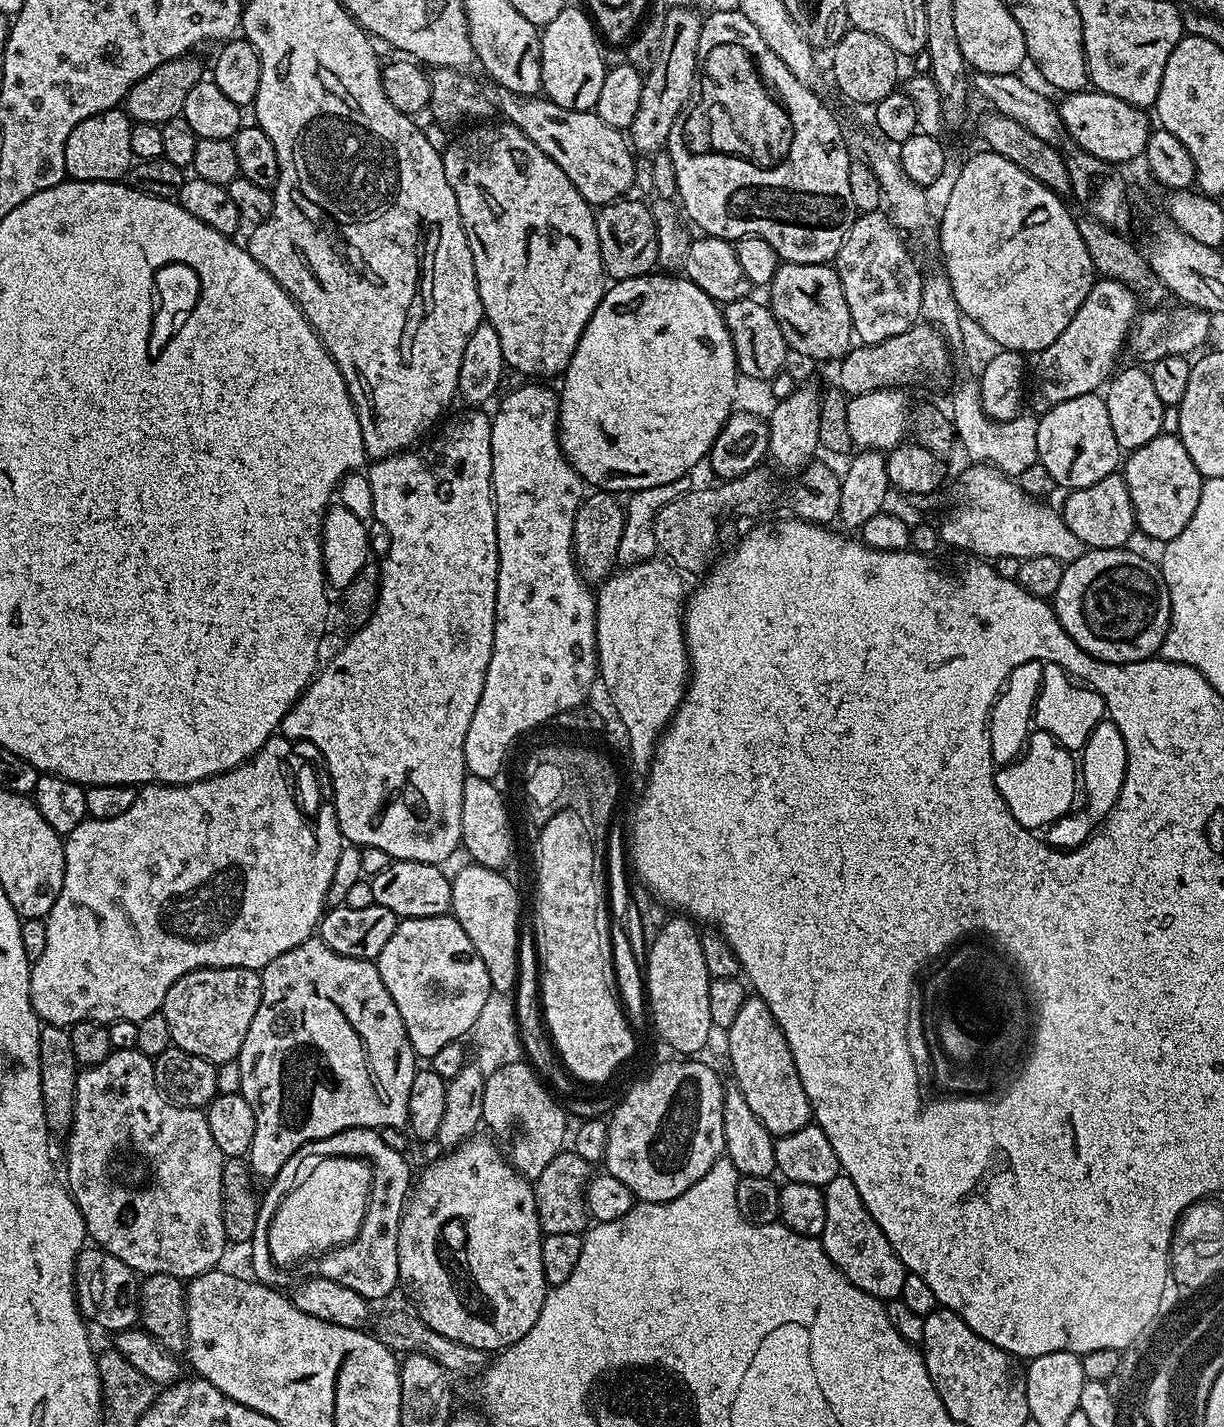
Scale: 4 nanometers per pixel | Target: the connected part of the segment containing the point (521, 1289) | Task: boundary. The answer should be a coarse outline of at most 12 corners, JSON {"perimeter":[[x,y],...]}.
{"perimeter":[[487,1135],[404,1207],[400,1284],[496,1354],[550,1285],[533,1185]]}

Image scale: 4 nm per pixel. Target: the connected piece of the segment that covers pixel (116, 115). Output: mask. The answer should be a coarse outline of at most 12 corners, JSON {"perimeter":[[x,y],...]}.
{"perimeter":[[119,107],[66,138],[73,180],[127,177],[133,121]]}

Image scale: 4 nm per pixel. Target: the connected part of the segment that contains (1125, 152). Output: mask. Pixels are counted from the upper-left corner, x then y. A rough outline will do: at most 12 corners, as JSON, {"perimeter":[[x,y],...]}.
{"perimeter":[[1095,90],[1058,107],[1079,148],[1108,164],[1143,157],[1145,109]]}

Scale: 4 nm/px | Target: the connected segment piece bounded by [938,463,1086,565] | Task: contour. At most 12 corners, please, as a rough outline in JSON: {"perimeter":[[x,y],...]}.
{"perimeter":[[988,464],[960,476],[945,547],[992,562],[1086,551],[1057,509]]}

